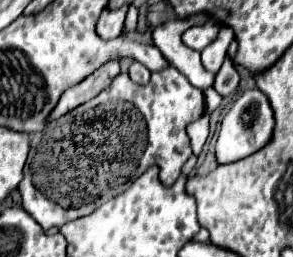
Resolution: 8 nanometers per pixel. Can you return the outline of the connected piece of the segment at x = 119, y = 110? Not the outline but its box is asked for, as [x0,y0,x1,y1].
[17,66,205,230]

